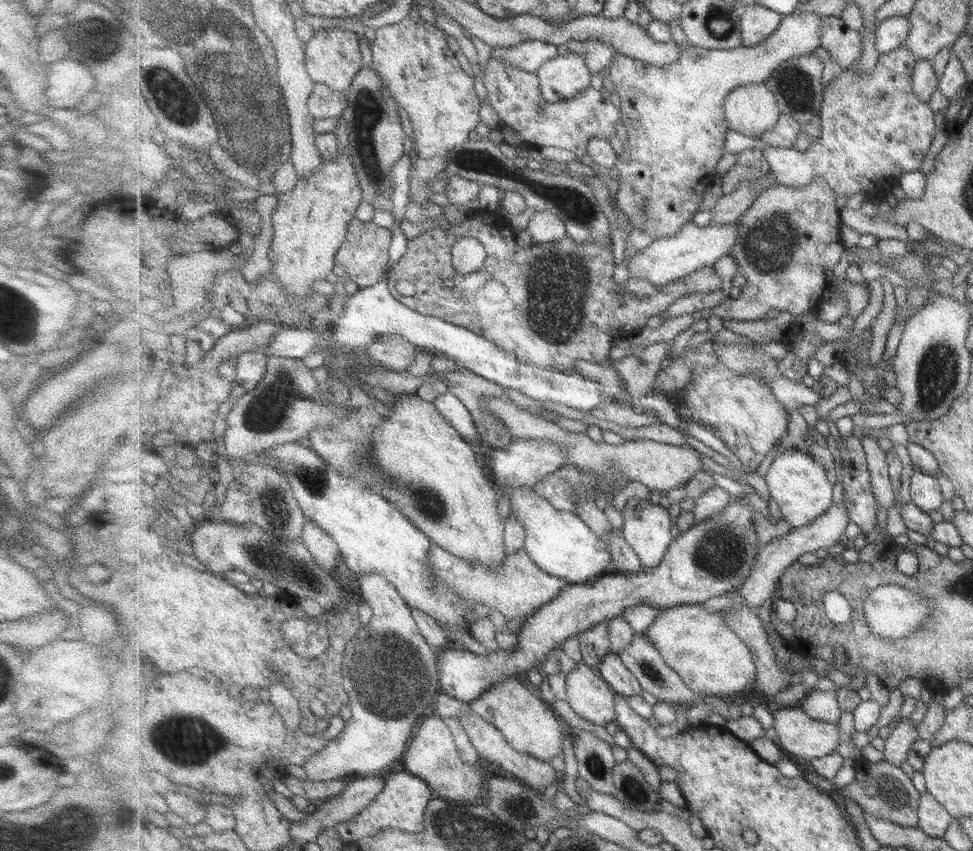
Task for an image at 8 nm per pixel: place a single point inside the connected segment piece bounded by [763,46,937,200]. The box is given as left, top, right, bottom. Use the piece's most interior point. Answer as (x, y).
(874, 128)

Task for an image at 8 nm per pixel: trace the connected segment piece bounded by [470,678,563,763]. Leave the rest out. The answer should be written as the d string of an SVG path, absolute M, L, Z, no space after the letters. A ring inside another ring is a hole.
M507 679L470 703L470 709L485 722L493 724L505 736L507 743L523 754L529 754L542 762L551 763L562 754L563 730L555 718L555 711L542 698L525 688L520 679Z

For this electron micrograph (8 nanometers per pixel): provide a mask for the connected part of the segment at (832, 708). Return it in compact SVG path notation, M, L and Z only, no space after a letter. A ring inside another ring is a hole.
M837 689L823 692L815 690L802 703L801 708L813 719L839 724L842 718L842 708L838 700Z

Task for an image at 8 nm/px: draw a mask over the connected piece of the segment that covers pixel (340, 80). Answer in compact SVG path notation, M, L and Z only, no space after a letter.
M331 28L321 30L312 35L307 44L307 72L316 83L323 83L335 92L343 94L353 82L357 73L362 69L363 54L361 54L361 42L359 36L349 30Z

